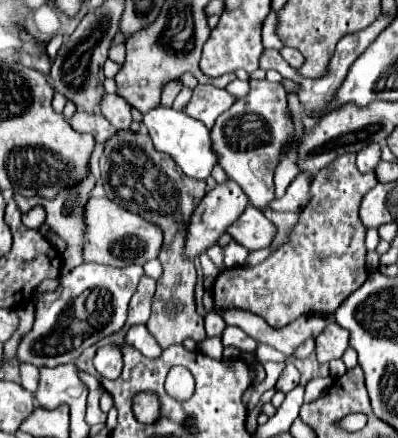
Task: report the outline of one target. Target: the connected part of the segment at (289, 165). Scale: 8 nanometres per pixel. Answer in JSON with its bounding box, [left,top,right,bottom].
[275,150,299,198]

